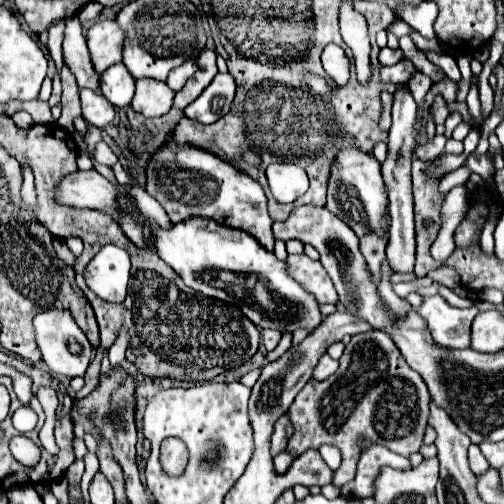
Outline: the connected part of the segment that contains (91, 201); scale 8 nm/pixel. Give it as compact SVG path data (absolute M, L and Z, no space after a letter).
M73 172L63 176L55 186L55 200L73 208L91 208L105 214L115 214L115 186L99 172Z

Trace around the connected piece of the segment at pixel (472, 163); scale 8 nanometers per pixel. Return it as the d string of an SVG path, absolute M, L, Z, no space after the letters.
M485 154L485 156L481 156L481 158L469 156L469 160L465 160L465 166L467 166L471 172L479 174L483 180L487 180L487 178L489 178L489 174L493 172L493 168L491 168L491 164L489 164L487 154Z

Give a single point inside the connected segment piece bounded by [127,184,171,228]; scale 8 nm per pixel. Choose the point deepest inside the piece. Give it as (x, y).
(148, 206)

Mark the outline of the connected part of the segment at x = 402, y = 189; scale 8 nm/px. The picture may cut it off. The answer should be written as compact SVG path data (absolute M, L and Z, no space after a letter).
M407 84L395 92L393 102L393 124L389 130L387 142L387 158L383 162L383 178L391 184L389 192L389 212L391 212L391 238L387 244L387 262L391 270L405 274L413 272L415 266L415 232L413 232L413 196L411 196L411 148L415 148L415 140L411 140L411 128L415 128L415 112L417 104Z

